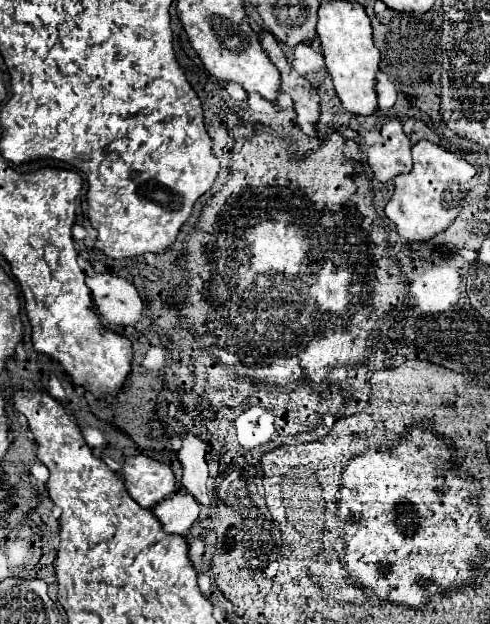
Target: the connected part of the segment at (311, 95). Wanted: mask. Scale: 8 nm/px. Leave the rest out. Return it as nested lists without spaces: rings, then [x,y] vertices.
[[[261,30],[257,34],[263,50],[267,52],[267,56],[271,58],[271,62],[277,66],[277,70],[281,72],[281,90],[287,92],[293,98],[293,110],[297,114],[297,124],[299,128],[313,136],[315,134],[315,120],[319,116],[319,96],[315,92],[315,88],[311,86],[311,82],[293,72],[291,64],[287,62],[283,50],[279,48],[275,36],[267,30]]]

